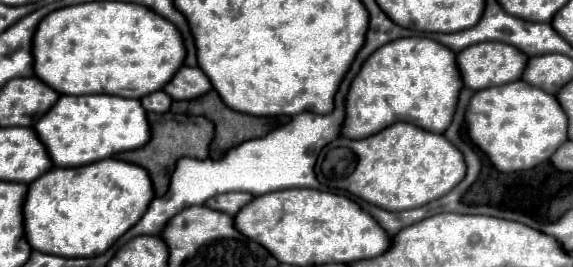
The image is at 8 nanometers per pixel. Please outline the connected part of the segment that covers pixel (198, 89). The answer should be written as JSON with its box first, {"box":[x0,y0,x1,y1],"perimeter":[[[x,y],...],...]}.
{"box":[164,66,212,100],"perimeter":[[[182,66],[174,78],[164,86],[164,92],[172,100],[192,100],[206,94],[212,88],[208,76],[200,68]]]}

